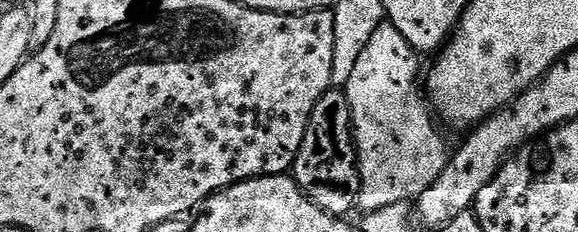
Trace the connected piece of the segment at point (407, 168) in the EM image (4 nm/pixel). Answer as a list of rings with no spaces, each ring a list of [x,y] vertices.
[[[385,20],[374,32],[374,36],[370,36],[365,50],[358,55],[354,73],[342,88],[346,100],[349,101],[352,117],[352,138],[355,142],[357,168],[361,176],[358,201],[361,211],[390,208],[390,204],[402,202],[411,203],[419,198],[422,192],[426,192],[426,188],[430,188],[430,184],[434,184],[438,176],[442,176],[448,163],[450,146],[448,150],[448,142],[443,134],[445,131],[434,121],[433,111],[422,93],[422,70],[420,74],[419,60],[421,61],[417,50],[409,44],[406,36],[402,36],[398,28],[394,28],[391,22]]]

